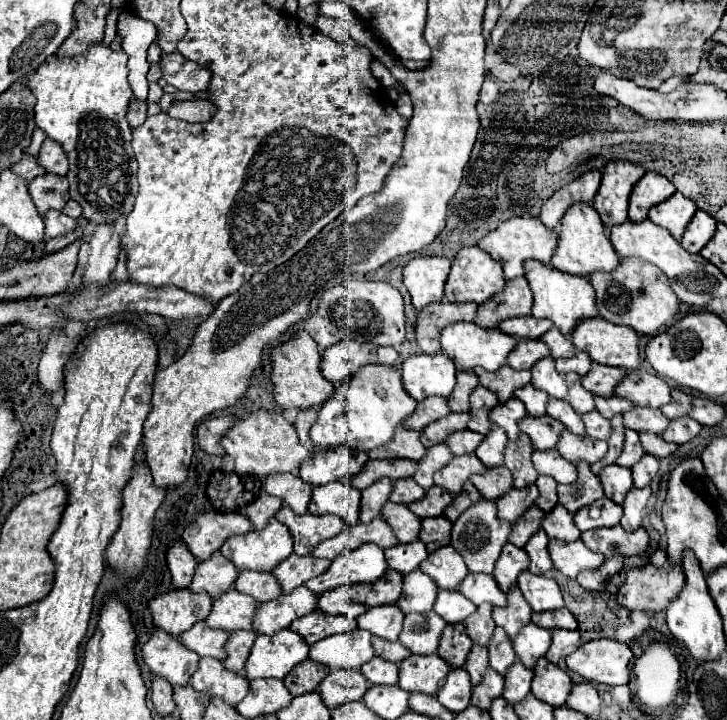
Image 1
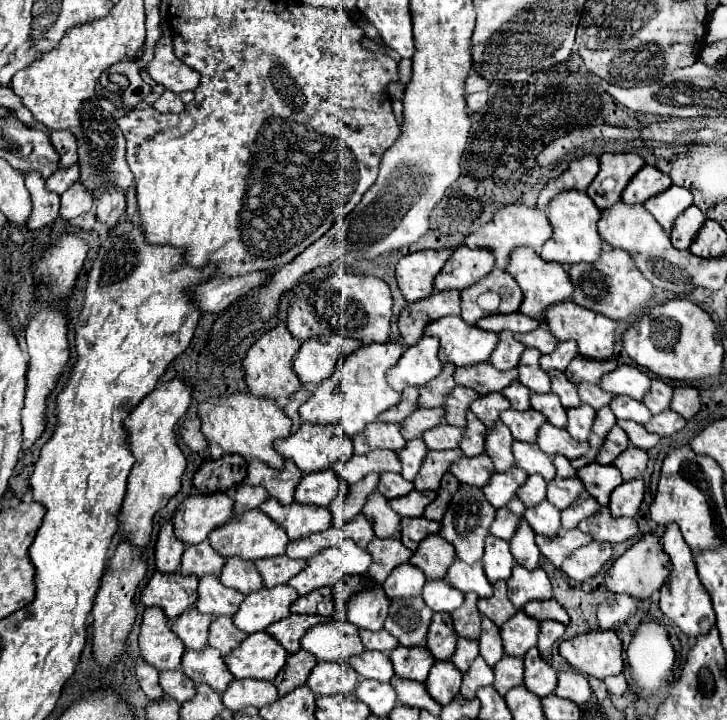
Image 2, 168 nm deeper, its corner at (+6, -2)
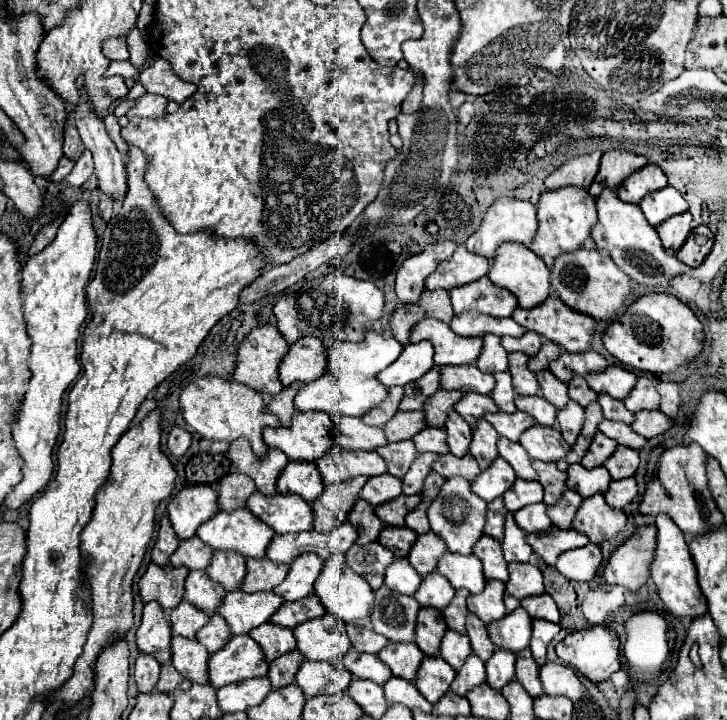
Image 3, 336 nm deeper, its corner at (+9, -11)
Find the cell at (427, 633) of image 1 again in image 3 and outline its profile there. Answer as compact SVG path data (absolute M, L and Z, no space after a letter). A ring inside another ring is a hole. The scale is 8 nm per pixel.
M383 584L375 590L375 604L371 612L373 630L393 642L413 642L419 608L421 606L413 596L397 594Z

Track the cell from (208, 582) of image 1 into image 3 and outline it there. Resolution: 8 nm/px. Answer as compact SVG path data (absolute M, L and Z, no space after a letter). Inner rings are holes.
M193 536L189 540L181 540L177 550L171 554L169 562L173 566L185 566L189 570L205 570L209 566L209 560L213 556L213 550L209 544L201 542L199 536Z

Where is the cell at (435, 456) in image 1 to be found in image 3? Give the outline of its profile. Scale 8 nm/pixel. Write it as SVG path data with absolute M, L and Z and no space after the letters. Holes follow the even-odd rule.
M401 440L401 442L385 444L381 448L375 448L375 452L387 462L387 472L397 476L397 478L405 476L405 472L409 470L409 464L417 456L417 450L413 448L411 440Z

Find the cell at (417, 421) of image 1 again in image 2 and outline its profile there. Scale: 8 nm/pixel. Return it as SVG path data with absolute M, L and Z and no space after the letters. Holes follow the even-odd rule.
M410 387L408 391L402 393L400 405L392 407L392 411L384 411L384 415L380 415L380 421L402 423L404 419L408 419L418 409L418 397L420 397L420 391L416 387Z

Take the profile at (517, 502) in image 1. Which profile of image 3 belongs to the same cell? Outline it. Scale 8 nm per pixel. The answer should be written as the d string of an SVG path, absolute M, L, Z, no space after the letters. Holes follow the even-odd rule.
M501 458L493 460L493 464L485 470L481 470L481 474L473 480L471 488L477 496L481 496L485 502L491 502L499 496L505 494L505 490L509 490L513 486L515 480L515 472L513 468L509 468L509 464Z

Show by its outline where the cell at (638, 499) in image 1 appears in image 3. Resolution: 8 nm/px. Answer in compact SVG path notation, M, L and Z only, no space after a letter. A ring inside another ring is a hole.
M635 478L611 480L611 484L609 484L609 488L605 490L603 496L609 502L609 506L623 508L629 502L633 502L633 498L637 496L637 482L635 482Z

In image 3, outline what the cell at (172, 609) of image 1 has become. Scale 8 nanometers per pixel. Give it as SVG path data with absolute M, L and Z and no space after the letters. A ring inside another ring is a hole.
M151 562L139 580L139 594L143 602L157 600L167 610L175 608L183 600L183 584L187 572L189 570L181 566L159 566Z

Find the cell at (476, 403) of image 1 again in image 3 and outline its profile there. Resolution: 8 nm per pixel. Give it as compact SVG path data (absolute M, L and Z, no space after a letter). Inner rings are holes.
M439 388L433 396L429 396L429 400L425 400L423 412L425 412L425 424L429 426L443 426L445 424L445 416L447 412L455 406L455 402L461 398L463 394L457 390L443 390Z

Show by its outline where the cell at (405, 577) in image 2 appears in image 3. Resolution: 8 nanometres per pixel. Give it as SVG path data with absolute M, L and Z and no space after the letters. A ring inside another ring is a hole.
M395 558L385 570L385 584L399 594L413 596L421 584L421 576L411 568L407 558Z

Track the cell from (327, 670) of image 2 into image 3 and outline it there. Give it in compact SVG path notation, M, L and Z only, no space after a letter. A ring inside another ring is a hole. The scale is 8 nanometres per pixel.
M305 660L297 672L297 684L305 696L337 694L347 690L351 674L341 662L313 662Z

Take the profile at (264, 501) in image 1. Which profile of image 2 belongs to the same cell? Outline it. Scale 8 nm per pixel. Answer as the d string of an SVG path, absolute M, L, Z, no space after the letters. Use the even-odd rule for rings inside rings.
M242 485L236 487L236 491L232 493L234 499L234 513L242 515L250 509L258 509L266 499L268 499L268 491L264 491L264 487L252 487L252 485Z

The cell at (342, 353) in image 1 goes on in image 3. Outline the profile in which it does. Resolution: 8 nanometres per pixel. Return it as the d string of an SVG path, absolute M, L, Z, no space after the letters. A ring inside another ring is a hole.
M303 336L289 346L289 352L279 364L279 380L283 386L289 386L295 380L303 384L323 376L327 368L327 350L321 340L313 336Z

